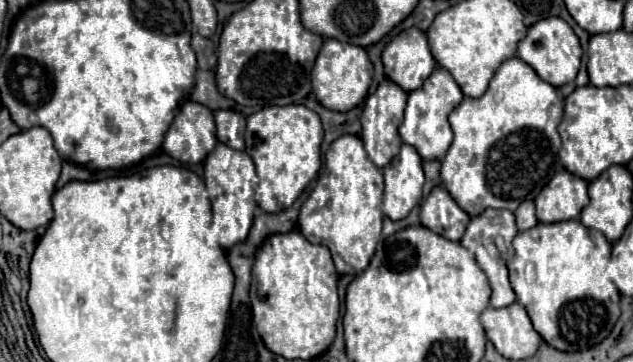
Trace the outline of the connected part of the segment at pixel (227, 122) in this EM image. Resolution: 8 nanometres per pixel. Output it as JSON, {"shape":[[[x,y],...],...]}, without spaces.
{"shape":[[[215,111],[217,139],[219,143],[229,145],[231,149],[245,149],[245,117],[237,111]]]}

